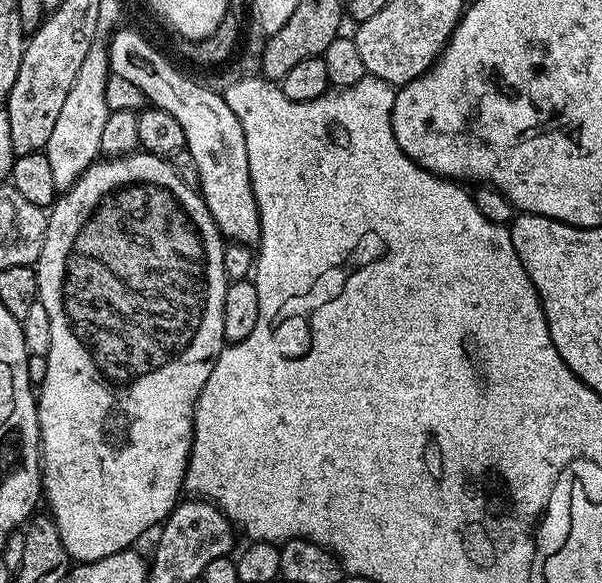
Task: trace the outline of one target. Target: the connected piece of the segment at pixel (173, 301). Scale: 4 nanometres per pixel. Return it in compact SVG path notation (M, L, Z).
M143 150L131 155L100 158L89 165L75 184L57 195L48 212L46 238L42 254L34 265L40 287L39 299L50 314L50 350L46 378L38 386L38 426L40 427L40 482L42 496L48 500L47 511L62 534L62 546L76 562L101 560L110 554L127 552L143 532L163 524L182 496L184 475L192 449L192 415L202 386L214 370L214 362L226 346L222 334L222 306L230 281L226 278L222 258L226 241L221 236L204 197L197 189L186 186L165 157L151 156Z

